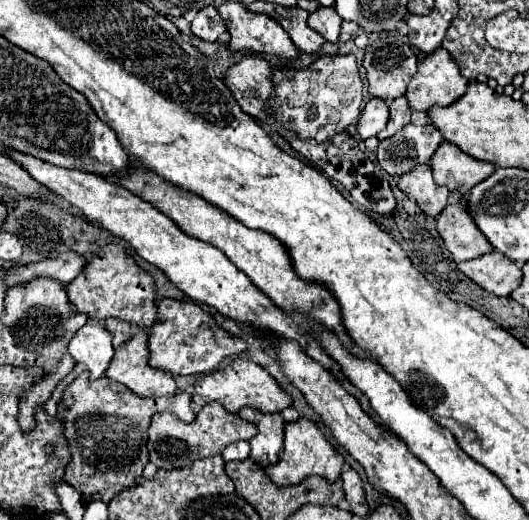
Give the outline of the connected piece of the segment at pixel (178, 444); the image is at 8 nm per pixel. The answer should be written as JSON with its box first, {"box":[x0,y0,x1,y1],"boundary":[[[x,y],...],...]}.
{"box":[149,403,257,469],"boundary":[[[207,403],[197,413],[193,423],[183,423],[175,413],[157,413],[149,425],[149,459],[159,469],[181,469],[183,465],[191,465],[199,457],[219,455],[229,443],[249,441],[257,433],[257,425],[241,419],[235,413],[229,413],[219,403]]]}

